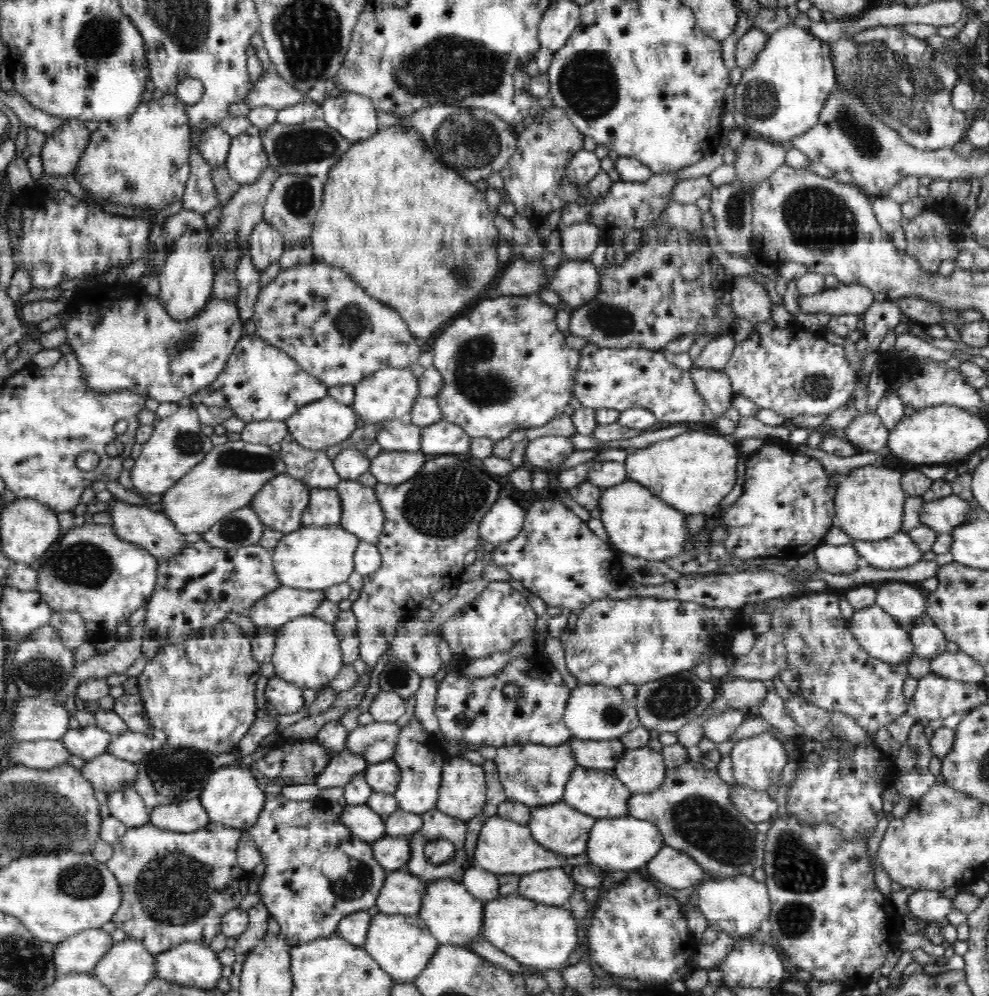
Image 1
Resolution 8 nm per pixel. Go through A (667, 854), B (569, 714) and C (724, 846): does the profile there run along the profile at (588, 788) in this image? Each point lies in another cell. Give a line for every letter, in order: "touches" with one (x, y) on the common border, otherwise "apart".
A: apart
B: apart
C: touches (627, 803)

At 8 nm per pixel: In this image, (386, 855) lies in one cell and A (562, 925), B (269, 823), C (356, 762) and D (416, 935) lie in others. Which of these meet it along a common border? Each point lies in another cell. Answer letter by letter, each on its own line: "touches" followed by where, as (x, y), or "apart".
A: apart
B: touches (375, 859)
C: apart
D: apart

